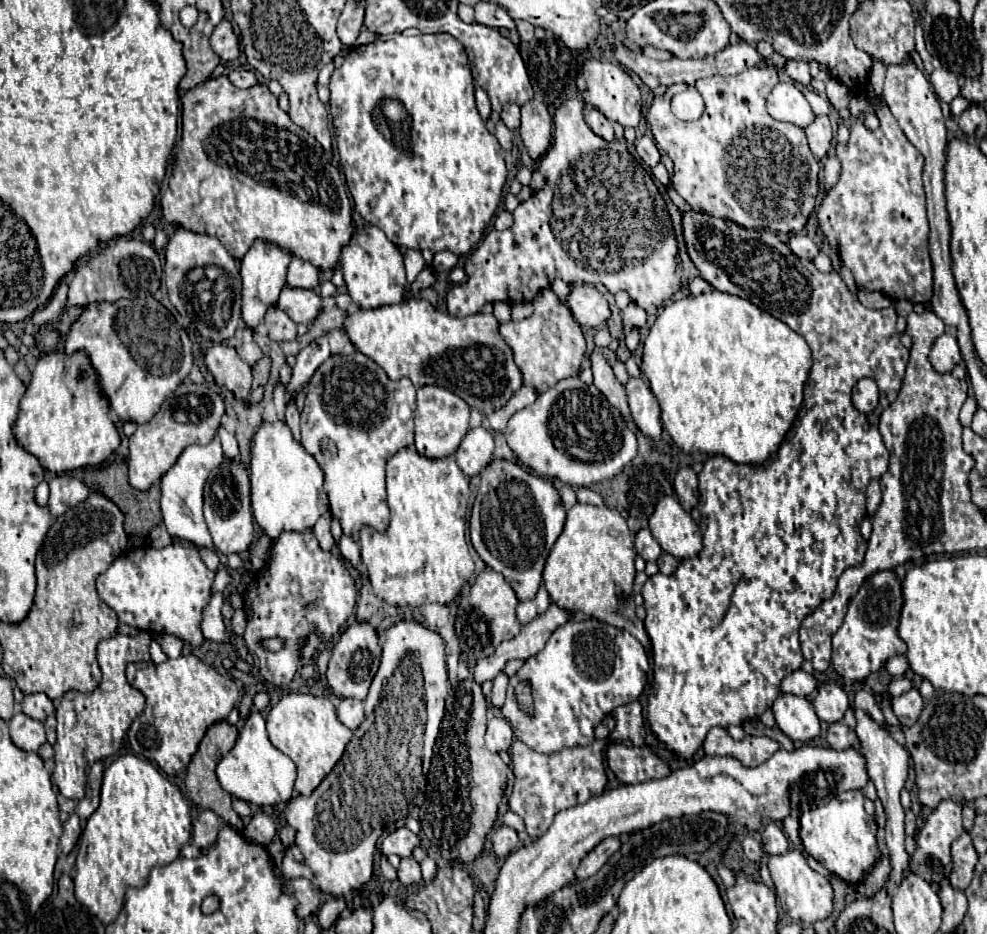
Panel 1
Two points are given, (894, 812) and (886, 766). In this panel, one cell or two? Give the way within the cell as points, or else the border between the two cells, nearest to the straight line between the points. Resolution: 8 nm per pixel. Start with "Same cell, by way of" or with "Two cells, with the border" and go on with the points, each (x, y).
Same cell, by way of (893, 787)

